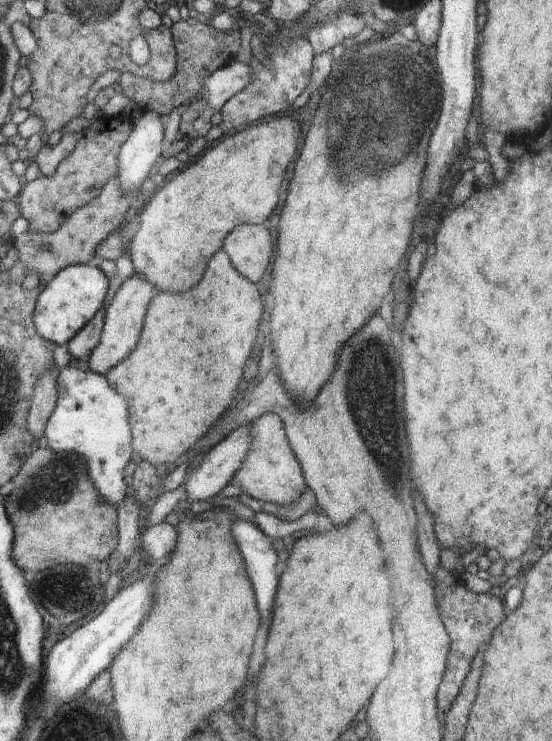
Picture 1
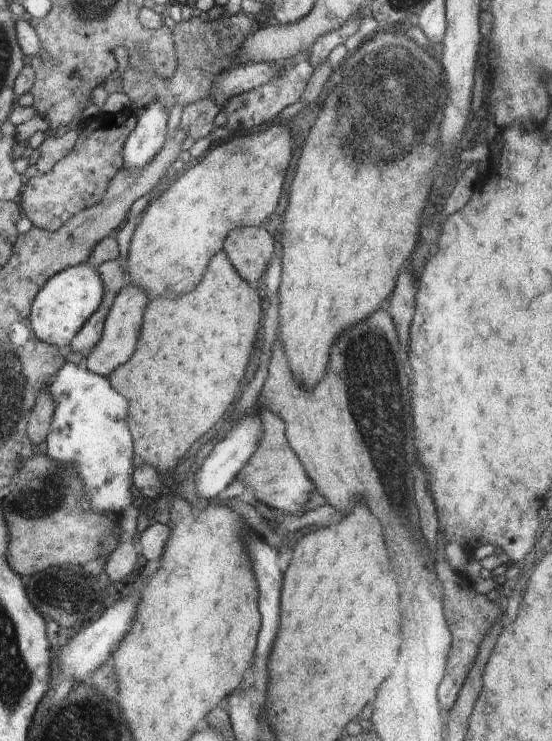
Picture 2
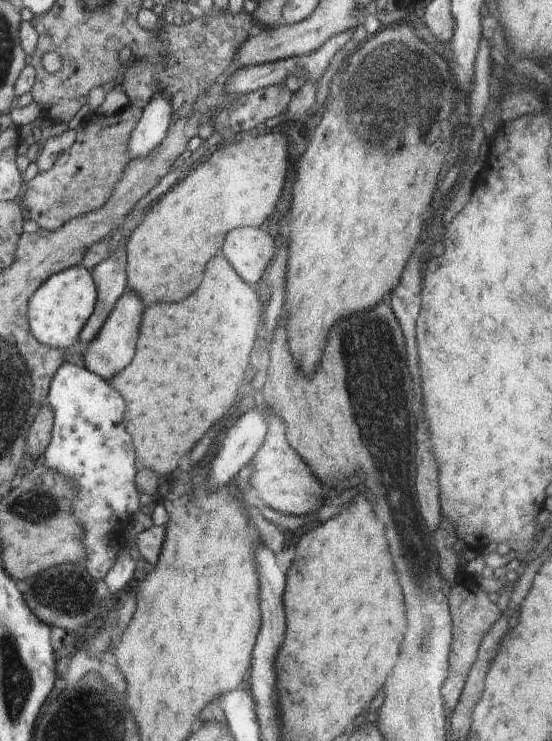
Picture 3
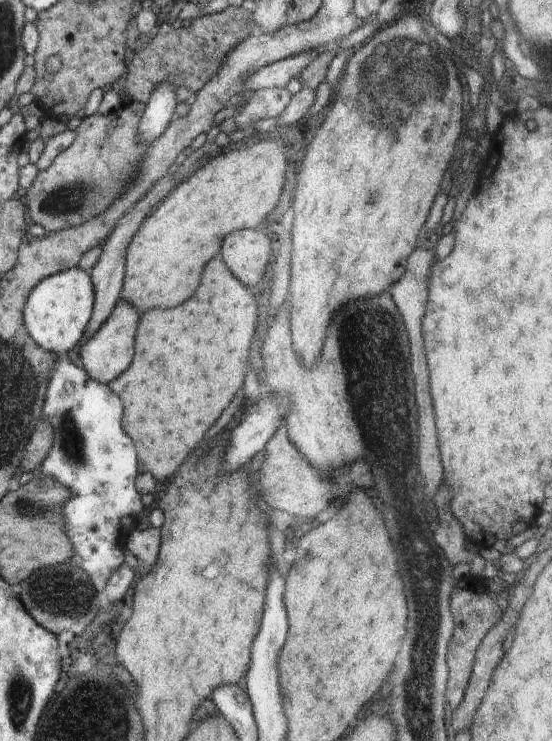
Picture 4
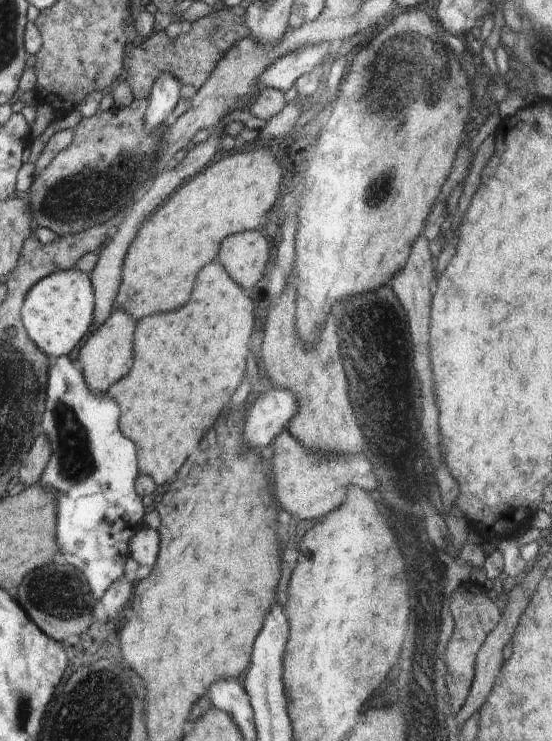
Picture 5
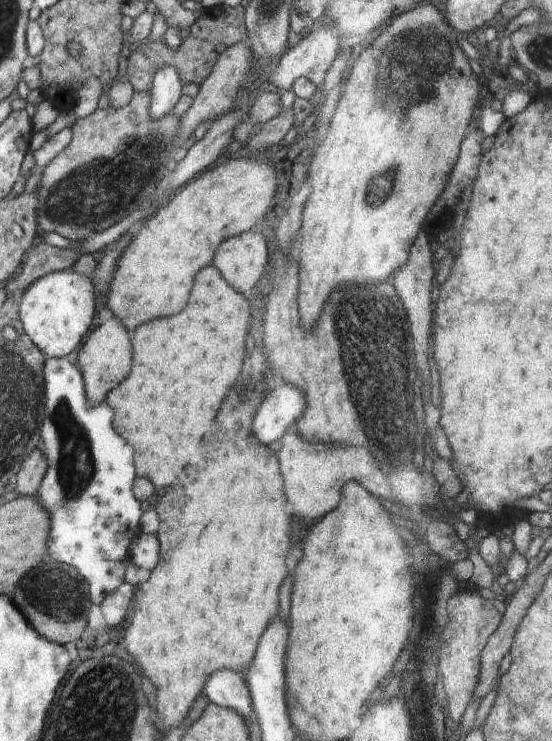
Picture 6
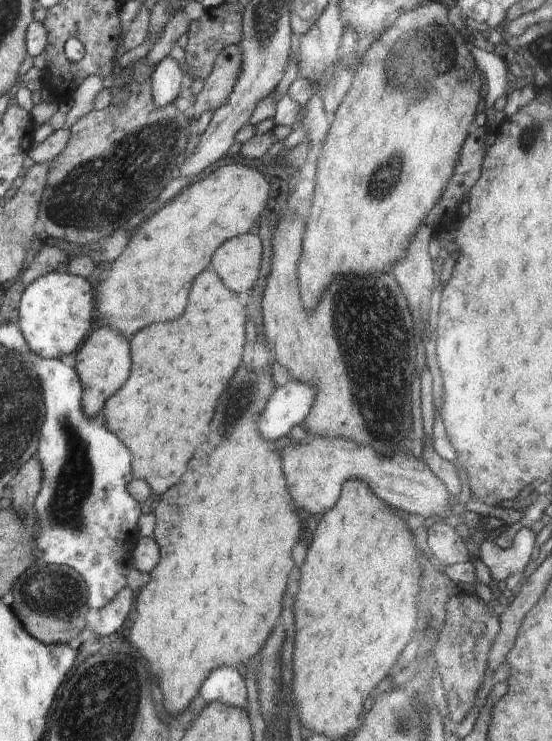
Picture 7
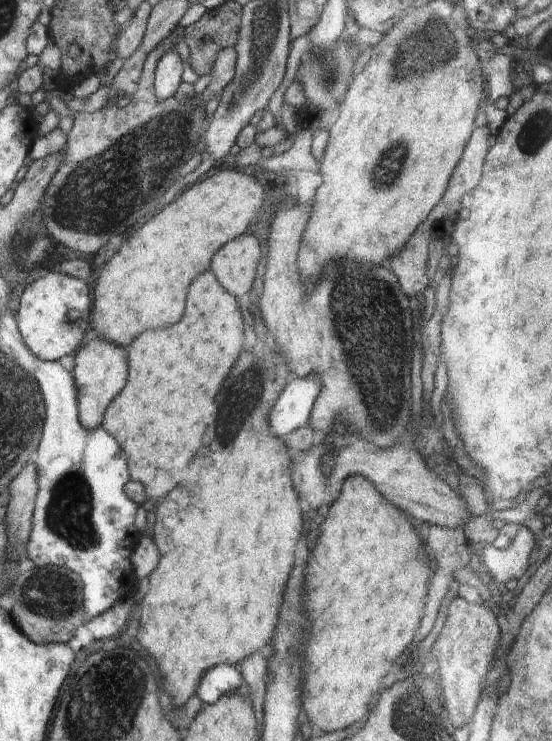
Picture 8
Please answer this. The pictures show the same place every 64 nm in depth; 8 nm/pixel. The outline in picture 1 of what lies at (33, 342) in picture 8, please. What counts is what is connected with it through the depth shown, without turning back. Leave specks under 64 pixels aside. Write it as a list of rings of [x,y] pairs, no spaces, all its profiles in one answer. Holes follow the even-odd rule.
[[[96,261],[84,265],[72,264],[63,268],[38,295],[33,312],[36,334],[54,344],[66,345],[102,308],[104,298],[108,294],[108,286],[108,276],[97,267]]]

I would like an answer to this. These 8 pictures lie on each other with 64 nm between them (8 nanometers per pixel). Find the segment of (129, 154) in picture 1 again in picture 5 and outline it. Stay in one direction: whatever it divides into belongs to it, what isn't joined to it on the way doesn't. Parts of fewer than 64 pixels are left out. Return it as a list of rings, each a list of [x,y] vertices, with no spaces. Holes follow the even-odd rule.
[[[170,72],[160,74],[149,90],[148,106],[144,113],[144,128],[156,130],[158,126],[167,124],[172,119],[172,110],[180,100],[180,88],[176,76]]]

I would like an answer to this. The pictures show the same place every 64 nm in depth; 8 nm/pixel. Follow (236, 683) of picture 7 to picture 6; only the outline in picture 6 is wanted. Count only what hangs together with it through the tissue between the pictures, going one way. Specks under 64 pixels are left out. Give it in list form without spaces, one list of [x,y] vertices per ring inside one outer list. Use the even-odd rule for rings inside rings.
[[[222,670],[212,674],[206,682],[204,694],[210,703],[236,712],[244,722],[255,714],[247,684],[236,672],[232,674],[230,670]]]

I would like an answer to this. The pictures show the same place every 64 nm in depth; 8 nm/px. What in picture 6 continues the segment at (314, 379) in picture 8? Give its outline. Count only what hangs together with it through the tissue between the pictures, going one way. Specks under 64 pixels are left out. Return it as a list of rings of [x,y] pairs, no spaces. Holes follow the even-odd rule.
[[[291,385],[271,386],[263,396],[261,404],[257,407],[253,424],[252,433],[262,445],[268,447],[272,442],[282,439],[287,430],[292,430],[295,423],[303,417],[304,410],[308,407],[304,394]]]

